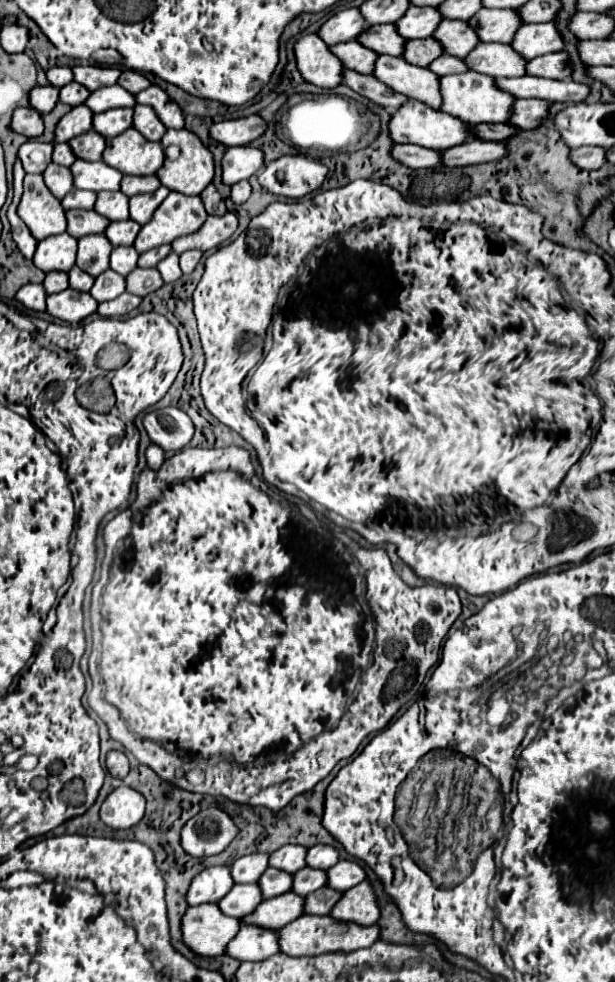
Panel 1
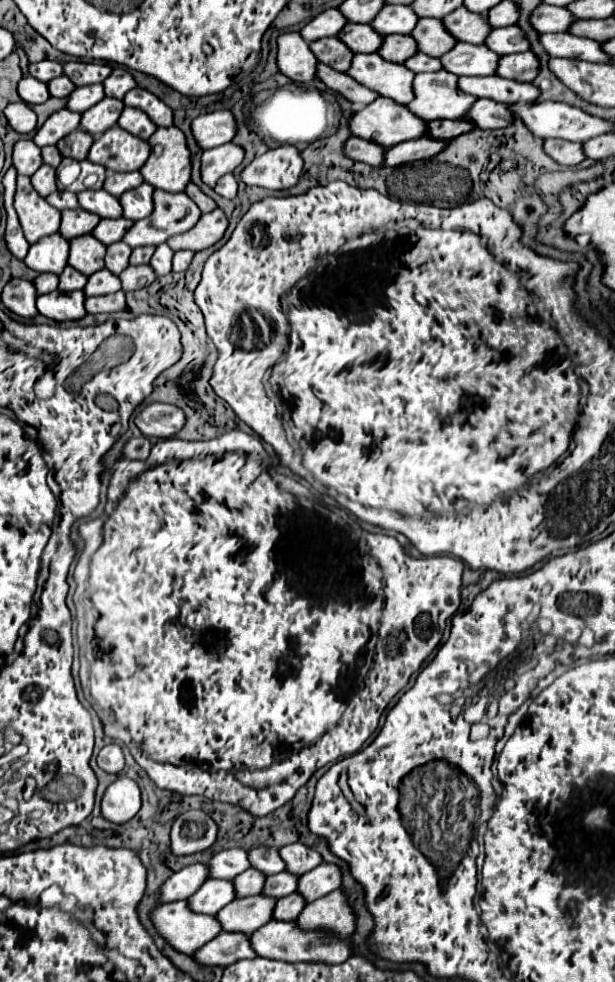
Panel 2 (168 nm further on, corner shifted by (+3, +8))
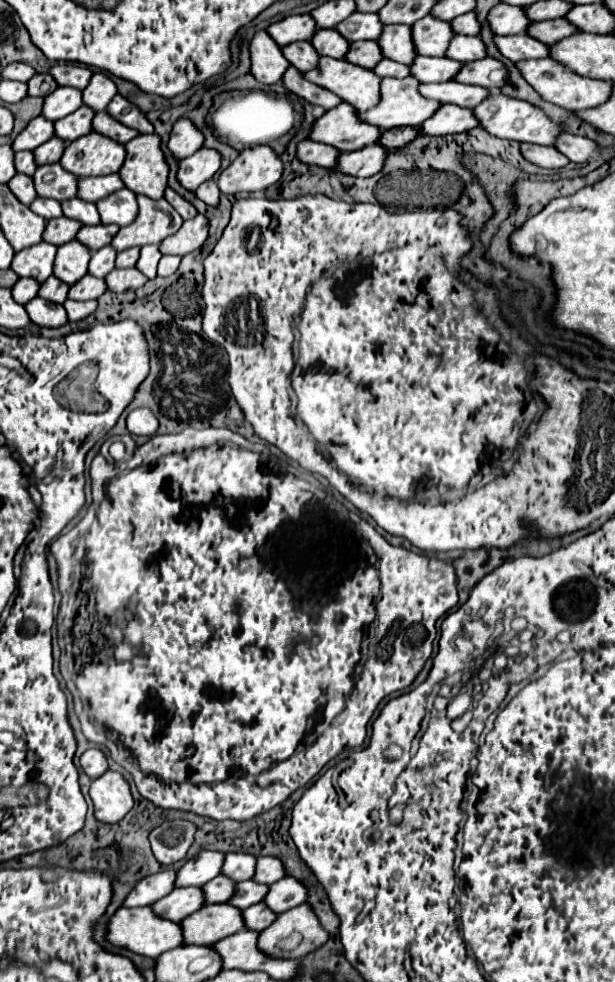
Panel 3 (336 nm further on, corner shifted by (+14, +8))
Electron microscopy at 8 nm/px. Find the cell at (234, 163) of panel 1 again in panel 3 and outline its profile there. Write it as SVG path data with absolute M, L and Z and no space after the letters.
M200 148L196 154L180 162L178 182L182 188L194 192L202 182L210 180L218 170L220 170L220 154L210 148Z

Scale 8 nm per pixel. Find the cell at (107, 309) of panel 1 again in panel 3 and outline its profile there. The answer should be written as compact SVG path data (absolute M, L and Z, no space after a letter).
M66 300L64 302L64 308L66 308L66 314L68 314L68 320L70 322L76 322L76 320L82 320L82 318L90 316L96 310L96 306L98 306L96 300L88 300L88 302Z

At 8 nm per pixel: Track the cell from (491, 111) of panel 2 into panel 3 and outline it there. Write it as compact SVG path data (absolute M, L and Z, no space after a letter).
M444 104L432 118L426 118L420 124L420 132L426 136L444 136L444 134L458 134L478 126L476 116L468 108L460 108L454 104Z

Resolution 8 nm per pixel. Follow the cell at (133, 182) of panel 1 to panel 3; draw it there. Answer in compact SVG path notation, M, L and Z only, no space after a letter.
M118 174L80 178L76 196L80 196L82 200L88 200L88 202L98 202L98 200L106 198L108 194L112 194L112 192L116 192L120 188L124 188L124 182L120 180Z

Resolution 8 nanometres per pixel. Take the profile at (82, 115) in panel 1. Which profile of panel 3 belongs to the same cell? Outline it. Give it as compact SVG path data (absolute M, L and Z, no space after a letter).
M34 118L12 142L12 150L34 150L54 136L54 124L46 118Z

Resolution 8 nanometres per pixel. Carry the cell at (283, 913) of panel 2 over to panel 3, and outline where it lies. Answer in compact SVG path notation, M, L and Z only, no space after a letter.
M258 902L256 906L242 910L242 914L244 914L244 928L254 930L254 932L262 932L276 918L276 914L272 910L268 910L268 906L264 902Z

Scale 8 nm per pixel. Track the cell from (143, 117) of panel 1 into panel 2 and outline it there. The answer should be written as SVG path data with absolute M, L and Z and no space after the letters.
M129 106L123 110L117 124L143 140L149 140L149 136L157 130L157 126L147 118L147 114L143 114L139 108L129 108Z

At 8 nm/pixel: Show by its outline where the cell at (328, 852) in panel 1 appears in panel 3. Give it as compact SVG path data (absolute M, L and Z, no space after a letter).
M262 856L262 858L256 860L256 874L252 876L254 882L270 886L270 884L278 882L280 878L284 878L284 866L278 858Z

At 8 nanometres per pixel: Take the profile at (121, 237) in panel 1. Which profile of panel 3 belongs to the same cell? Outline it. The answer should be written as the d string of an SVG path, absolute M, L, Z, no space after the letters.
M98 224L98 226L82 226L80 234L76 234L76 240L82 242L88 250L96 252L112 242L120 228L116 224Z

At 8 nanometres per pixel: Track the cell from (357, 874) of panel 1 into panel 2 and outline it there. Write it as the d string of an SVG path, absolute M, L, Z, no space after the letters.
M323 862L315 870L299 878L299 892L305 896L307 902L323 898L335 888L341 888L341 868L337 864Z

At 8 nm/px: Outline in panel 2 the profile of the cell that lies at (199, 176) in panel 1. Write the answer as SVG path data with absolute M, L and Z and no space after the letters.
M157 128L157 132L149 138L151 144L161 144L163 154L151 156L145 166L139 170L155 188L169 192L183 192L191 182L191 150L187 146L185 134L177 128Z

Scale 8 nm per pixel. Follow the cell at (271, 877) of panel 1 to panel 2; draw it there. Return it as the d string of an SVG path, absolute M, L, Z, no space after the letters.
M255 868L245 870L243 874L235 876L233 884L235 884L235 890L237 890L237 898L261 894L265 880L267 880L267 876L265 874L259 874L259 870L255 870Z

